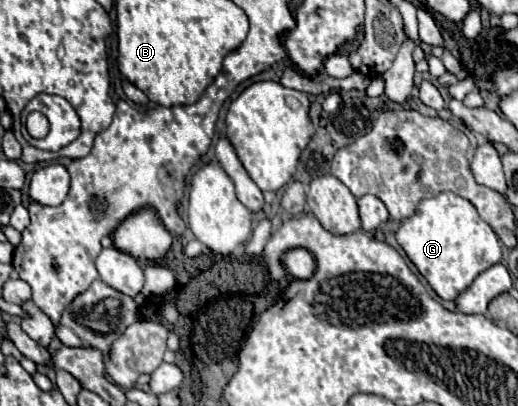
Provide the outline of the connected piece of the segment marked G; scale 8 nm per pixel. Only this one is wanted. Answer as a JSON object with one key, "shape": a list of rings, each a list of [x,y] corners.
{"shape":[[[451,191],[423,199],[415,213],[401,221],[395,235],[397,243],[429,281],[433,291],[447,301],[453,301],[479,273],[501,261],[501,243],[497,233],[479,217],[471,201]]]}

